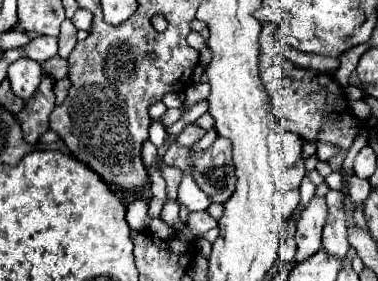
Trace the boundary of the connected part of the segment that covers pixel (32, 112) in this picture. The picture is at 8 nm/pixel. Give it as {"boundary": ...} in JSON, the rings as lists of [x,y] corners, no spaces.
{"boundary":[[[44,75],[34,97],[28,99],[24,109],[16,115],[16,121],[20,123],[24,141],[28,145],[36,145],[40,135],[48,131],[48,117],[56,105],[54,95],[52,95],[52,83],[54,81],[48,79],[48,75]]]}

